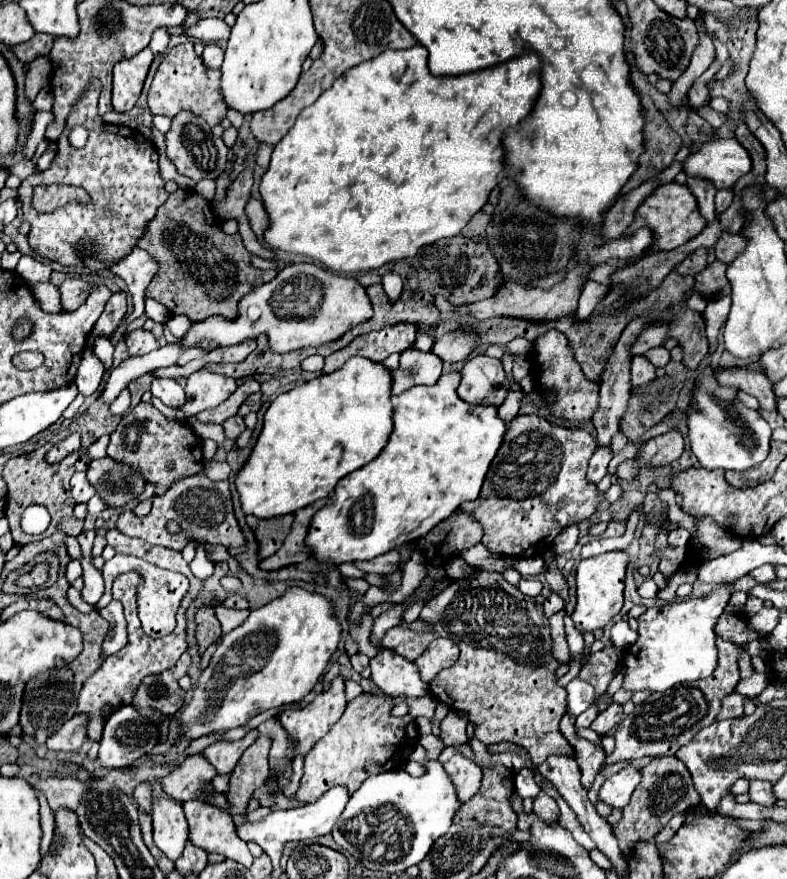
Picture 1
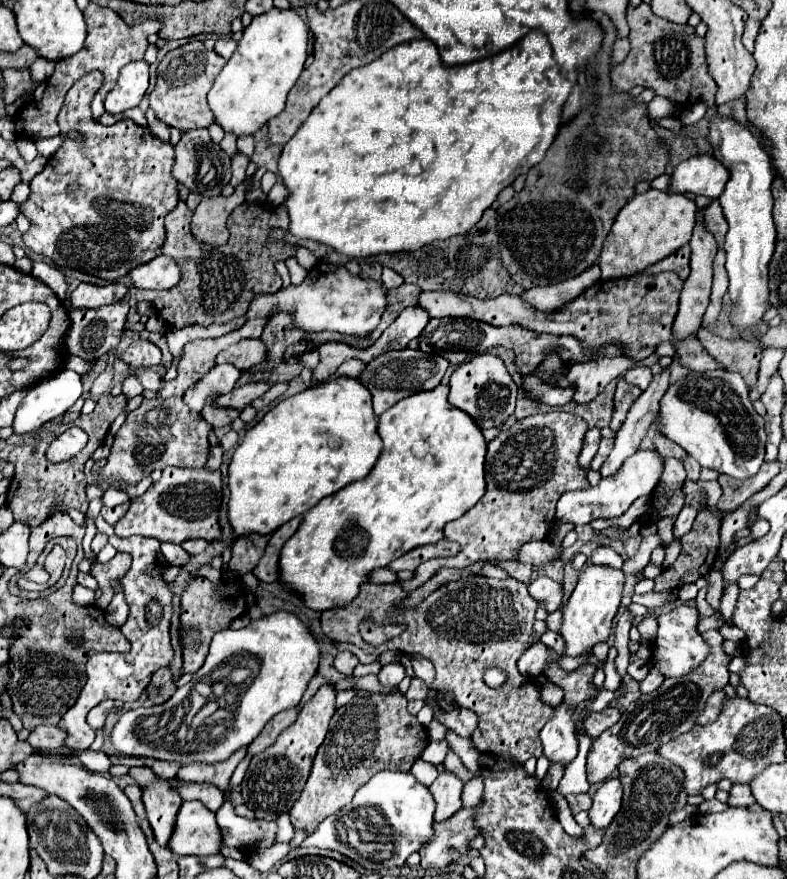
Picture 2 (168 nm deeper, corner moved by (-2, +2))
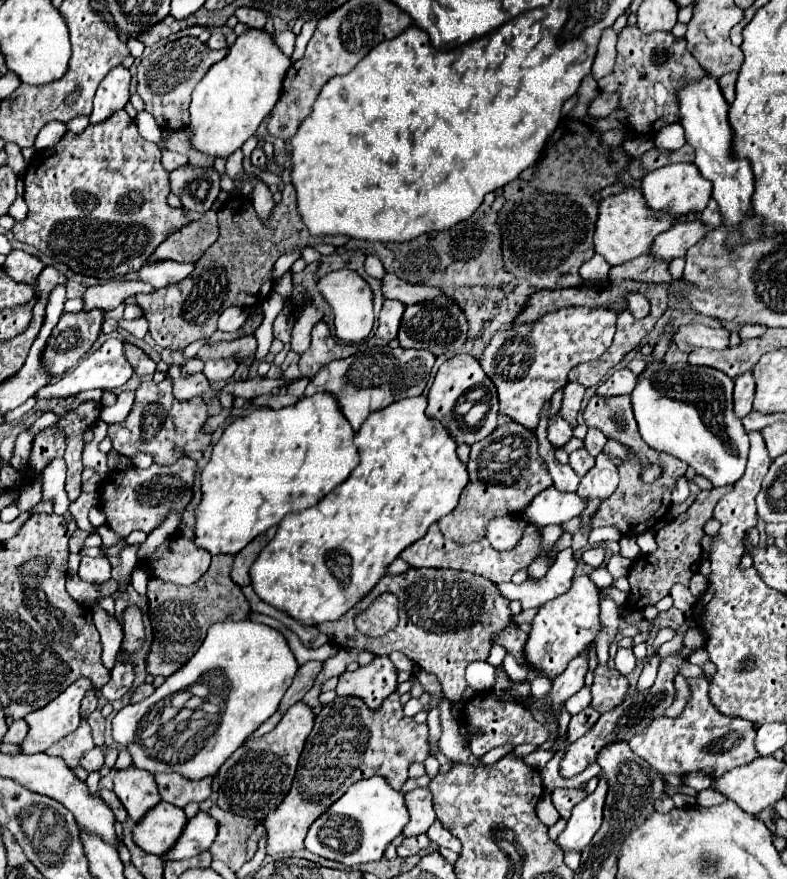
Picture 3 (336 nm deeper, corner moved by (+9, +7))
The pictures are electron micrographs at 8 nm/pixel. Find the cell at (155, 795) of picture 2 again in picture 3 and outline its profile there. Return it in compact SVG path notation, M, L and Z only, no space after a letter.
M136 766L118 770L114 776L112 790L134 822L138 822L144 816L144 812L148 812L152 806L160 802L154 776L148 770L140 770Z

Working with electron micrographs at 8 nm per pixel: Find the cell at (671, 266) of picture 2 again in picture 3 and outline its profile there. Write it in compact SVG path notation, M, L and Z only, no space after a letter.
M648 254L646 256L638 256L634 260L626 262L626 264L612 266L610 272L608 272L608 280L610 282L634 280L634 282L644 282L644 284L650 284L650 282L662 284L662 282L670 280L668 262L656 260L654 256L648 258Z

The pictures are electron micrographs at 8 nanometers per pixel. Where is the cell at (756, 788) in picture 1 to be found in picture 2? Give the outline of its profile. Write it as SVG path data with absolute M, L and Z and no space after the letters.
M733 785L731 797L729 797L731 807L749 807L753 803L755 803L755 797L751 795L749 785Z

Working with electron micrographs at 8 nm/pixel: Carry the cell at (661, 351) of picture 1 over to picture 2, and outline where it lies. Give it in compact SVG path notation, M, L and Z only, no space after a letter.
M627 355L603 357L603 359L571 365L567 371L567 379L569 383L577 385L577 393L573 401L585 403L585 401L595 399L609 381L613 381L615 377L619 377L633 365L637 365L637 361L633 361Z

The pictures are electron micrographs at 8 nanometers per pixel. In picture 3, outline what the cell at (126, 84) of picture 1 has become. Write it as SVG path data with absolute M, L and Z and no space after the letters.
M120 64L98 86L94 96L94 110L90 124L98 124L110 118L116 110L122 110L130 98L130 72Z

